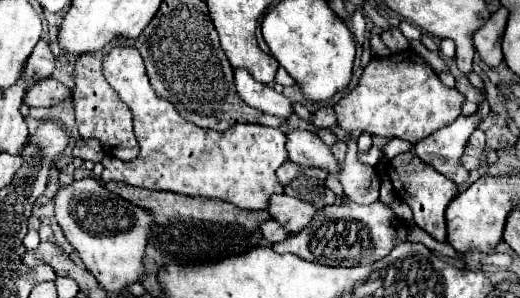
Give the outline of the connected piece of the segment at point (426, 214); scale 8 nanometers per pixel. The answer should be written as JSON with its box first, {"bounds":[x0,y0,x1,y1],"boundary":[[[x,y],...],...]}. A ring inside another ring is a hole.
{"bounds":[388,152,458,242],"boundary":[[[404,152],[404,154],[398,154],[396,158],[392,158],[388,162],[388,176],[392,180],[396,196],[412,208],[414,224],[418,228],[422,228],[424,232],[428,232],[434,240],[446,242],[444,212],[446,212],[446,206],[450,204],[450,200],[458,194],[458,186],[452,180],[448,180],[446,176],[442,176],[440,172],[436,172],[432,166],[424,164],[414,152]]]}

